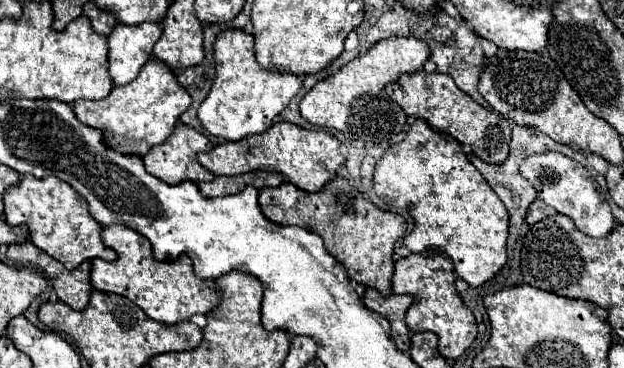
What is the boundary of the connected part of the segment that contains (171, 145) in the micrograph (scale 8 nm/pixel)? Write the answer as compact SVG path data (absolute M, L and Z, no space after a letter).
M179 123L173 133L169 135L169 139L165 139L161 145L155 145L145 157L145 169L155 175L157 179L169 183L169 185L177 185L181 181L193 181L193 183L201 183L201 181L213 181L213 173L209 169L205 169L199 161L197 161L197 153L199 151L209 151L213 145L211 141L199 133L197 129L193 129L191 125L183 125Z

